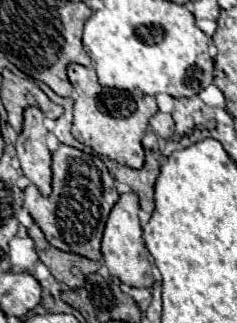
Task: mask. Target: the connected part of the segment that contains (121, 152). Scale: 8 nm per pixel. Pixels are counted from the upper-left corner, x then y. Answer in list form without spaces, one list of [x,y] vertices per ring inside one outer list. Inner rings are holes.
[[[69,64],[67,74],[75,88],[75,106],[73,106],[73,114],[75,114],[73,136],[75,136],[75,140],[89,146],[99,156],[107,156],[123,166],[139,170],[143,166],[141,138],[149,126],[151,116],[157,114],[155,98],[153,96],[133,98],[125,90],[103,88],[97,82],[95,70],[85,68],[81,64]]]

